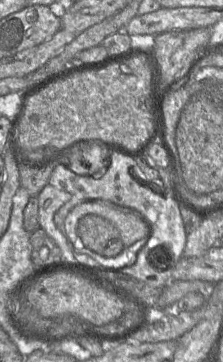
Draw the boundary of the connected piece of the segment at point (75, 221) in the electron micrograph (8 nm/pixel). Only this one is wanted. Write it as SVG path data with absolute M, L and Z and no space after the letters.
M71 198L54 215L54 223L67 237L79 254L90 256L98 263L96 255L105 258L116 257L127 247L148 238L150 226L147 221L133 209L105 203L100 200Z

